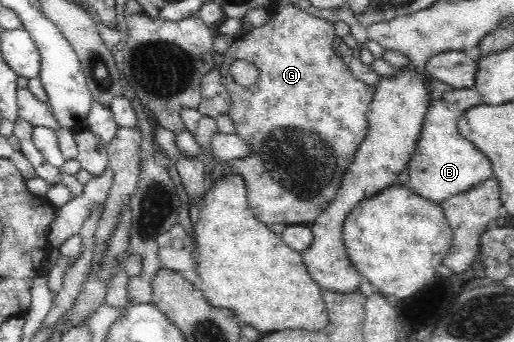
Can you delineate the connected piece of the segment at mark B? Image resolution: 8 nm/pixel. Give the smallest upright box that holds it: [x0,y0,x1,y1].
[406,78,493,204]

